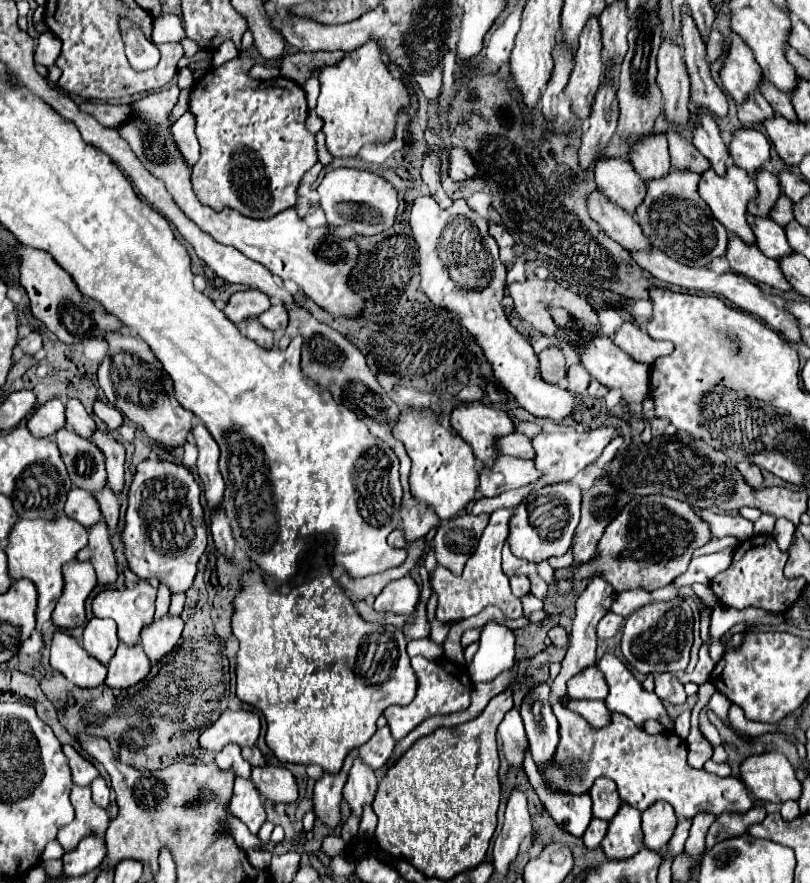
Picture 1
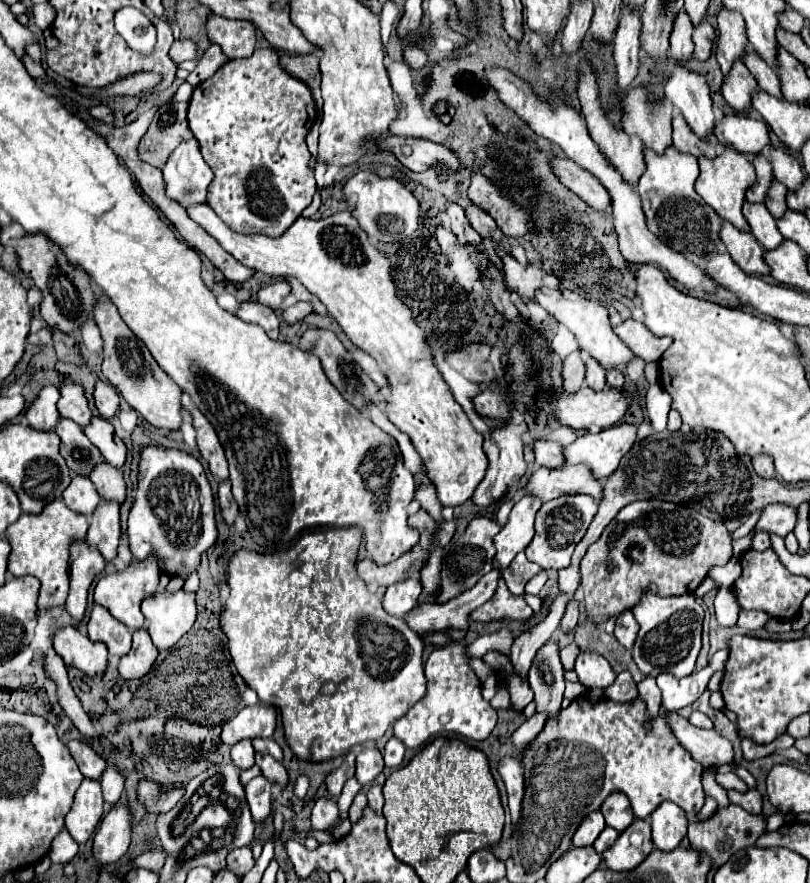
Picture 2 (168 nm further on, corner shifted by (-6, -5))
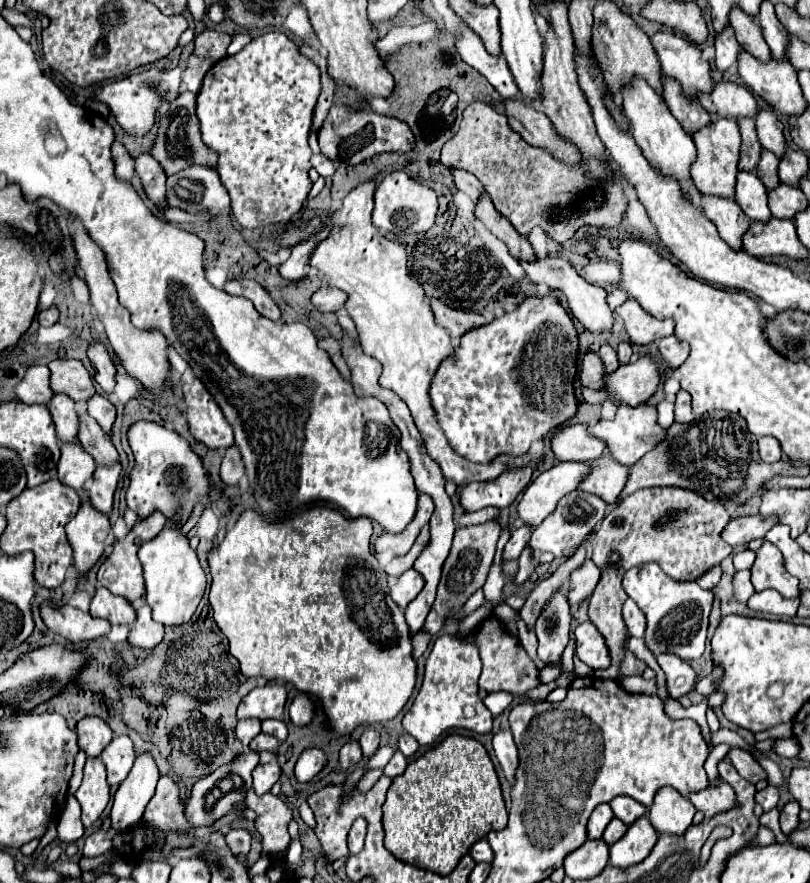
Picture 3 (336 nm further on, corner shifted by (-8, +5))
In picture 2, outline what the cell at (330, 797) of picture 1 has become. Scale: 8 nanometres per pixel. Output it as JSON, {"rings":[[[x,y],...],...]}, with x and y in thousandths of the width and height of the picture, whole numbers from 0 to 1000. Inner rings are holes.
{"rings":[[[432,851],[432,853],[422,860],[420,869],[402,880],[402,894],[405,894],[407,900],[417,903],[420,896],[422,896],[422,891],[425,891],[425,887],[427,887],[432,880],[437,880],[437,864],[440,864],[440,853]]]}

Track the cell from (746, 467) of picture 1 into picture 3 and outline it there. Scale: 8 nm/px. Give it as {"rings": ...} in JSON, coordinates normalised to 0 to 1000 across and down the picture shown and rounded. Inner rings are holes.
{"rings":[[[938,495],[936,497],[936,508],[938,508],[938,518],[946,524],[956,524],[965,520],[965,508],[963,502],[956,495]]]}

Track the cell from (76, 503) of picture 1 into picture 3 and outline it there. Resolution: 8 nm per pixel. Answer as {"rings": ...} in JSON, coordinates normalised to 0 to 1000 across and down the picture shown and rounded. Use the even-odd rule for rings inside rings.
{"rings":[[[91,499],[89,504],[74,502],[74,506],[77,506],[74,508],[77,515],[72,522],[72,542],[74,547],[101,558],[106,552],[106,545],[114,540],[119,531],[119,524],[114,515],[106,513],[96,499]]]}

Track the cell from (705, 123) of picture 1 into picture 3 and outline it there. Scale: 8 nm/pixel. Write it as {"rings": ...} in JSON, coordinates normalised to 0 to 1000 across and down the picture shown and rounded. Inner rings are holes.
{"rings":[[[812,35],[802,42],[820,85],[842,94],[842,101],[852,110],[862,110],[862,103],[877,105],[881,94],[877,89],[877,74],[867,65],[864,53],[830,35]]]}

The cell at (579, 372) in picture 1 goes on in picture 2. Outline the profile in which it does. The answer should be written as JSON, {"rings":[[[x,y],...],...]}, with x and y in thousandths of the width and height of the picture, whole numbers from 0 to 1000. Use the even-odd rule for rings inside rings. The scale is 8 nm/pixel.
{"rings":[[[733,407],[723,409],[723,436],[733,443],[743,443],[748,436],[748,420]]]}

